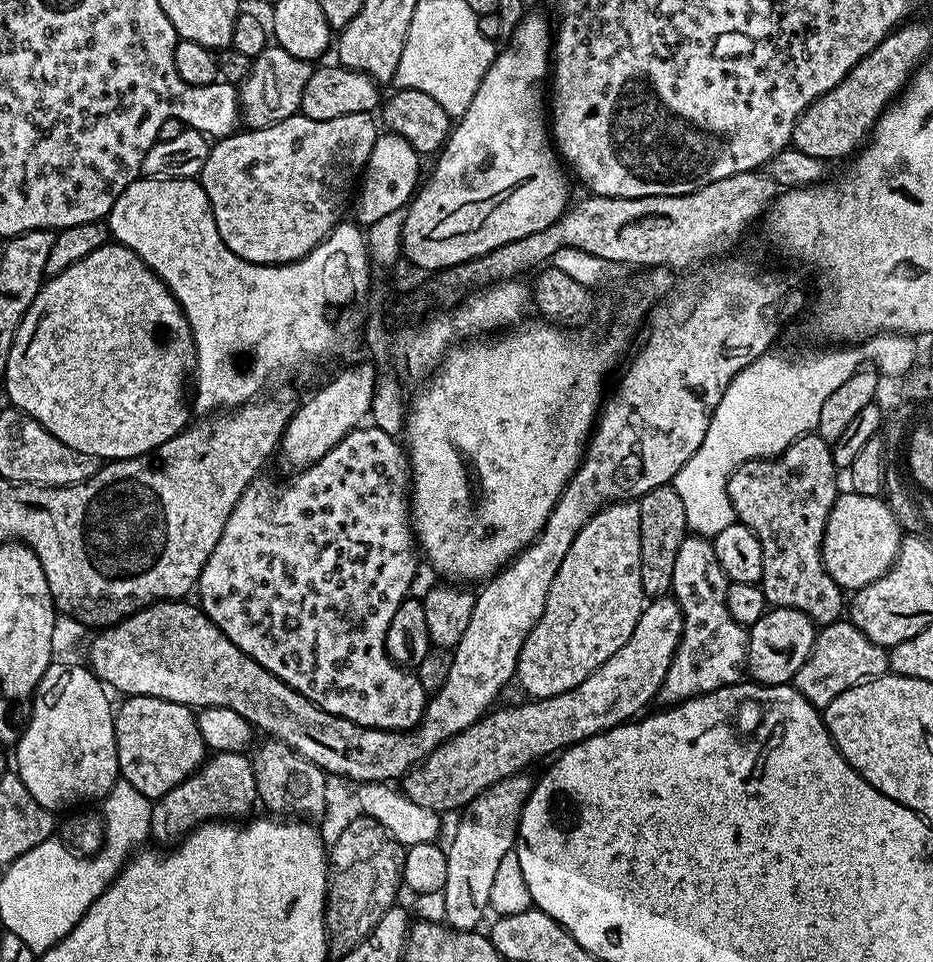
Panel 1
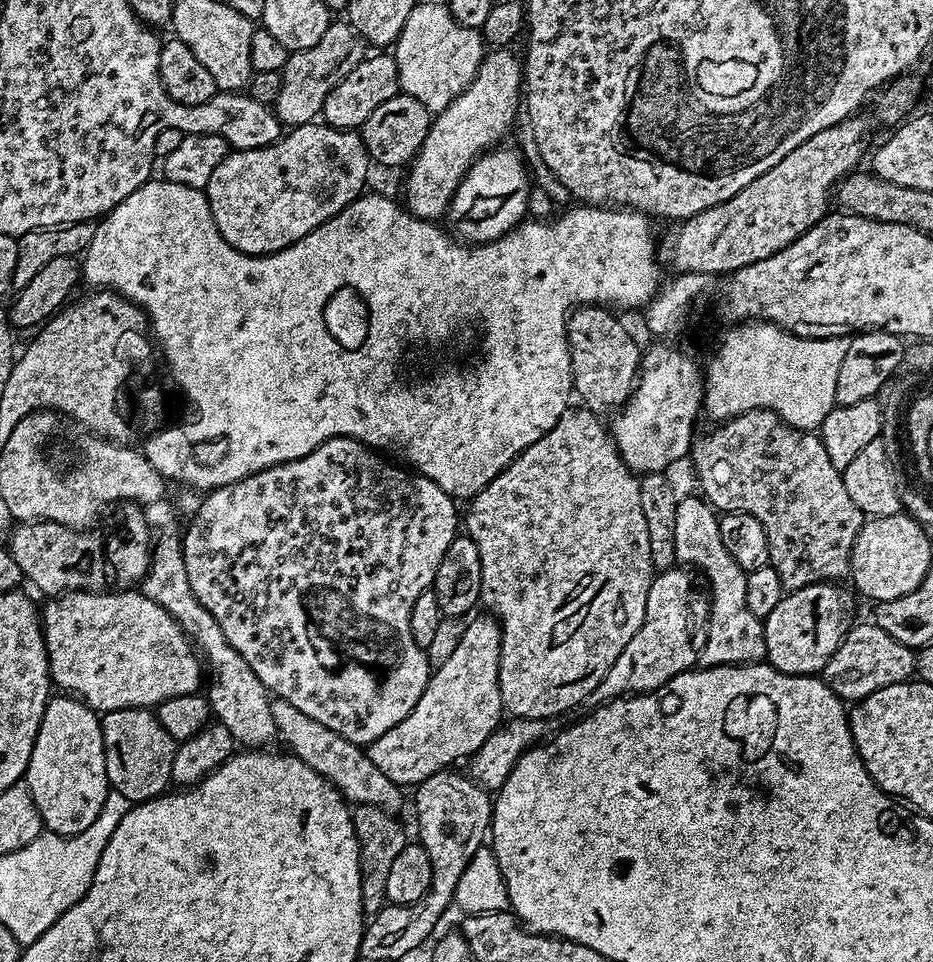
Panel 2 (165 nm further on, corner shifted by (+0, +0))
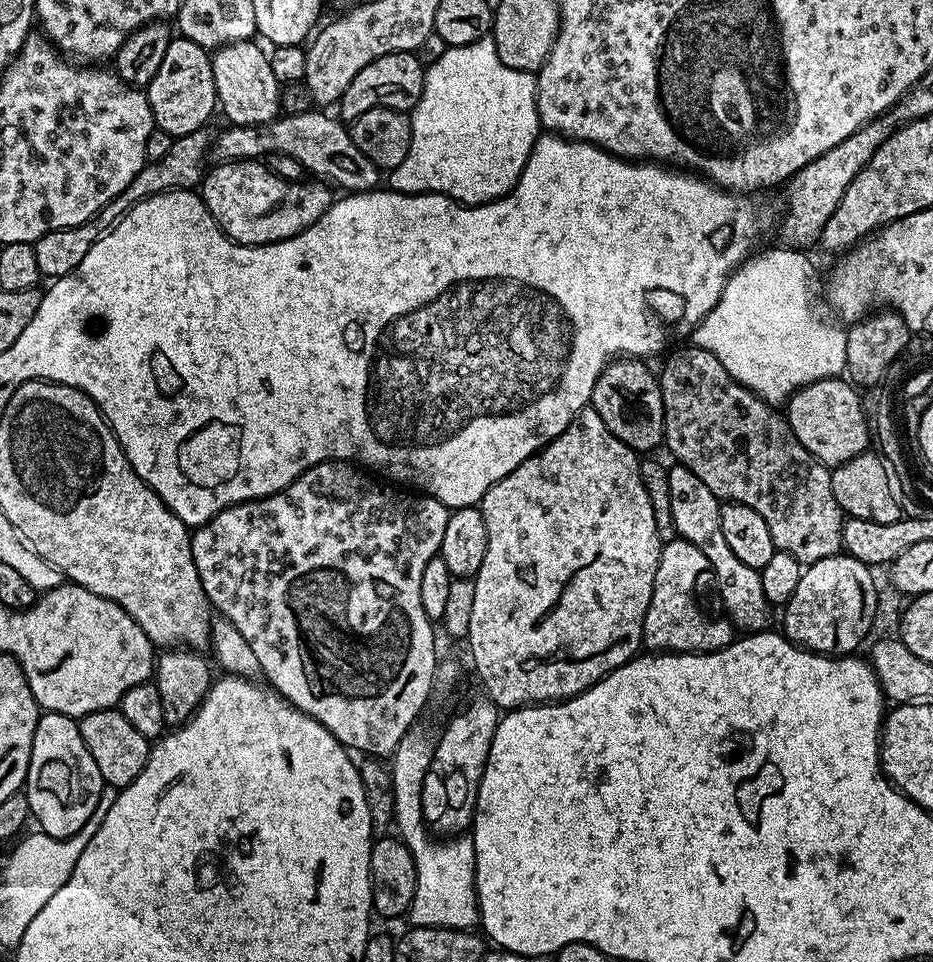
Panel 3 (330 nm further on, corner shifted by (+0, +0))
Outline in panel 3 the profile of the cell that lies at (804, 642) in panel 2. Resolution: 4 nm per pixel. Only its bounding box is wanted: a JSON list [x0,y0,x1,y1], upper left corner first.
[782,554,876,656]

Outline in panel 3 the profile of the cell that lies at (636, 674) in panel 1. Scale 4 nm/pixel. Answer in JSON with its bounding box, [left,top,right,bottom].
[643,538,734,652]

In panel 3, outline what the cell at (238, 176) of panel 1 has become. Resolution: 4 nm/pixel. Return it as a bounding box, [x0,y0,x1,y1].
[202,160,334,244]

